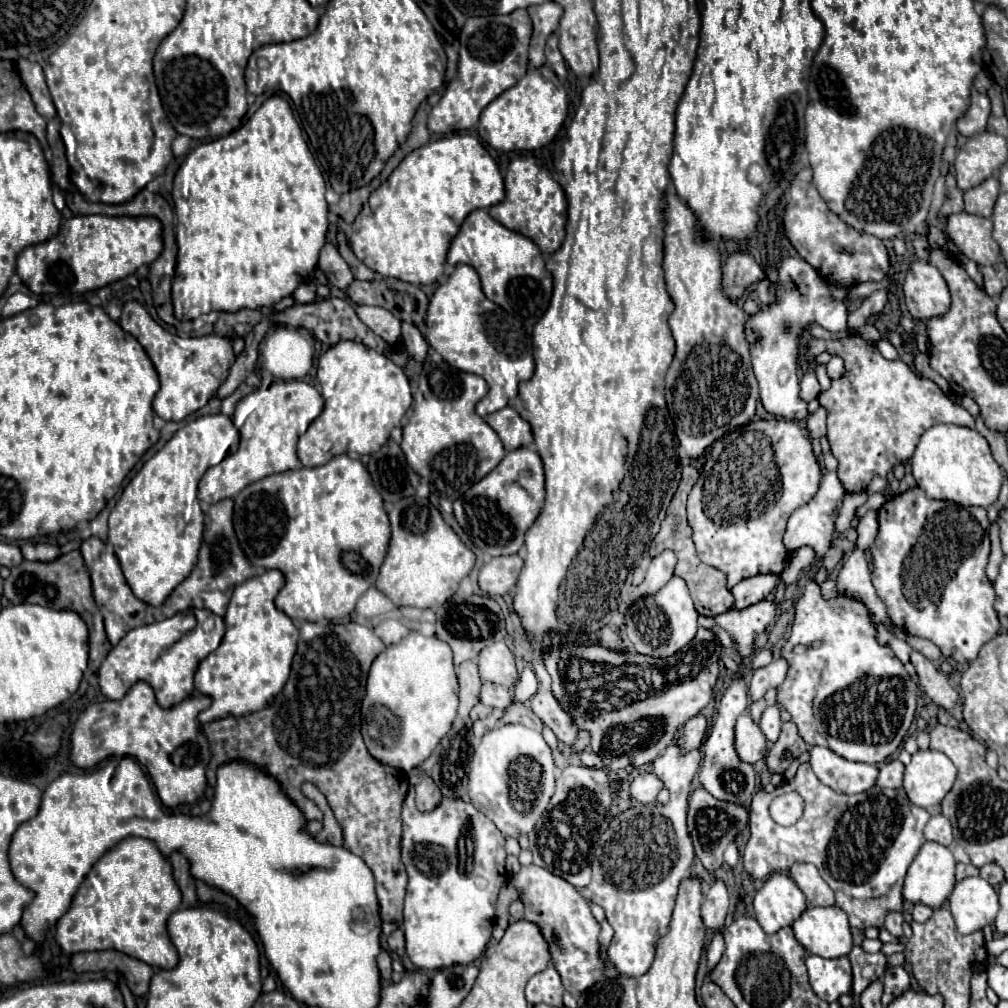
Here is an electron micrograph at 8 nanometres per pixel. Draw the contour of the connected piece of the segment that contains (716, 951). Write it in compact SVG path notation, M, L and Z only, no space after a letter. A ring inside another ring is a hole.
M715 932L713 940L707 948L707 968L713 968L719 962L719 958L723 956L723 952L725 952L725 940L723 940L721 932Z

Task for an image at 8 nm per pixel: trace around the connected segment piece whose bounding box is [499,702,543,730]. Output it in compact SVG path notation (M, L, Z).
M513 702L511 706L505 708L499 724L507 724L507 722L519 722L527 728L535 728L535 730L541 730L543 728L543 722L533 714L533 710L521 702Z

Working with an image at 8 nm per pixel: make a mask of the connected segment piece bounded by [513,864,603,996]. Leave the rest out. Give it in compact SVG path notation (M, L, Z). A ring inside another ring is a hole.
M535 864L521 866L519 874L513 876L513 884L519 892L519 900L525 906L525 918L539 924L549 944L553 966L561 974L565 988L573 996L579 996L591 984L595 984L595 980L601 978L601 970L603 970L603 964L599 962L599 954L597 954L599 952L597 936L601 926L593 918L587 900L583 900L577 888L571 886L567 880Z

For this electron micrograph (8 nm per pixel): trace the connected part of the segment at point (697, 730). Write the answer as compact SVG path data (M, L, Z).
M703 714L691 718L685 724L681 736L677 738L677 746L681 748L681 754L687 754L687 752L699 748L703 744L703 740L705 740L705 730L707 730L707 720L705 720Z

